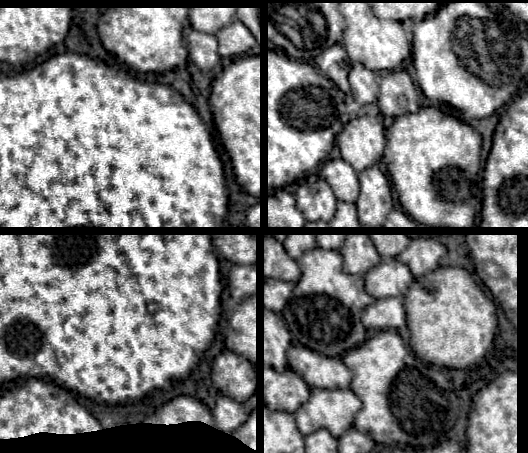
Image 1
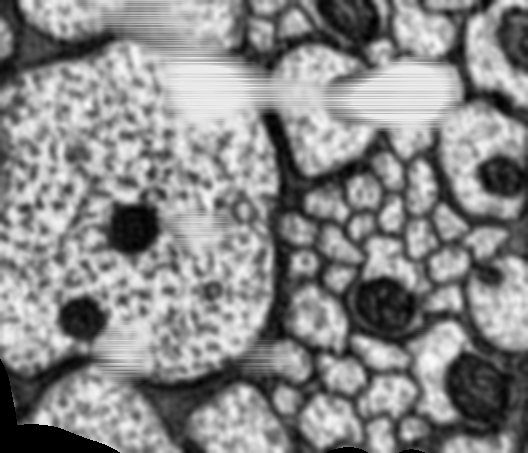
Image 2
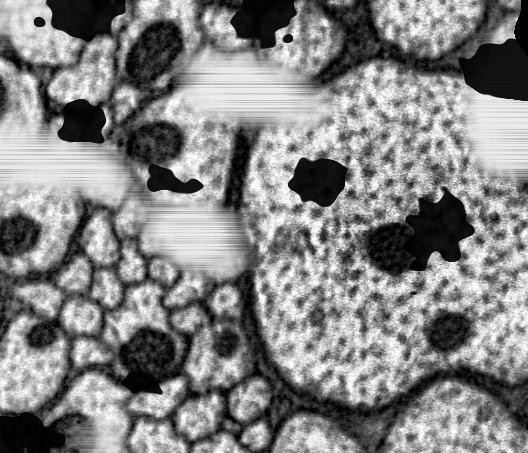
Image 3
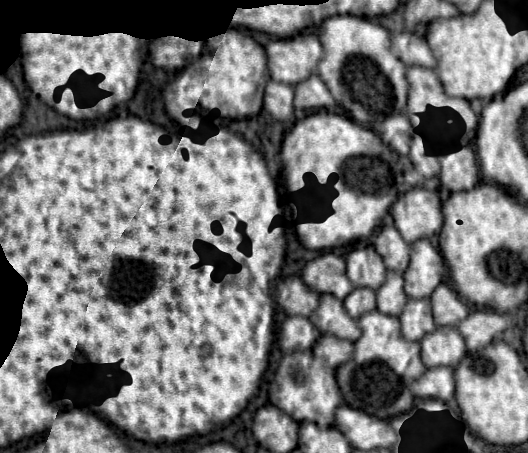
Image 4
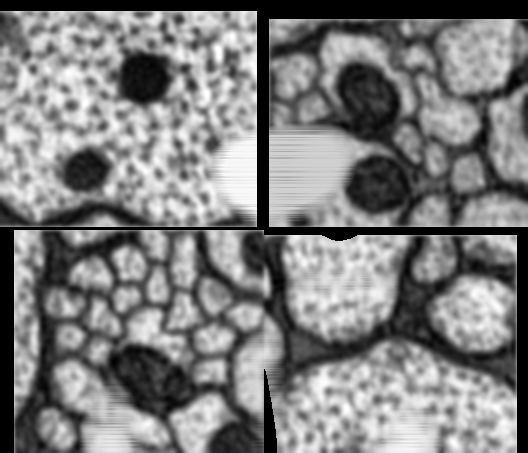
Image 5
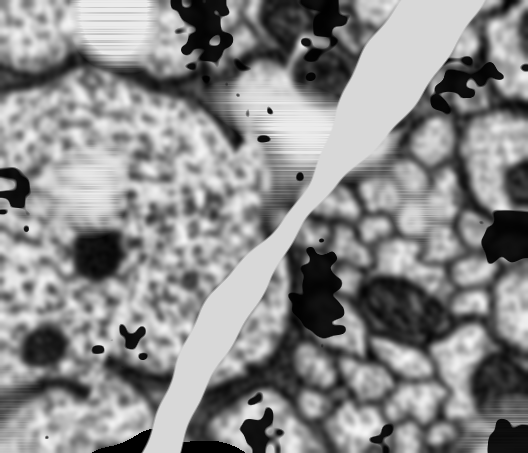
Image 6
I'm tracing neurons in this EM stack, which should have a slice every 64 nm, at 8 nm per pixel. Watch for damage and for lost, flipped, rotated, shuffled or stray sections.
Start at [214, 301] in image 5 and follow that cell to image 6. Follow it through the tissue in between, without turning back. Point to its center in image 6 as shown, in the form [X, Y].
[476, 229]

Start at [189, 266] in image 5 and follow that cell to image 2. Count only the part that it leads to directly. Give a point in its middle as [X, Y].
[423, 193]

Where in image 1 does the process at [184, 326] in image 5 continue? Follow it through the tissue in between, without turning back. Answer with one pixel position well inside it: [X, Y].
[359, 255]

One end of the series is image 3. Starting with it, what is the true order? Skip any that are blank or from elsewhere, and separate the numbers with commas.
3, 4, 2, 1, 6, 5

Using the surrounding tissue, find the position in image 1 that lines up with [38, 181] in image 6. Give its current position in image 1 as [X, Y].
[29, 177]

